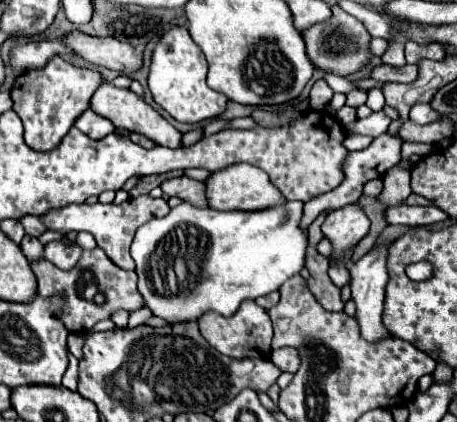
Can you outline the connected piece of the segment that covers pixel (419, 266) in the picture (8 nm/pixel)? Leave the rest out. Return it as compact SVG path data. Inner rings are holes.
M412 263L406 267L406 275L412 281L426 281L432 277L432 267L428 263Z

